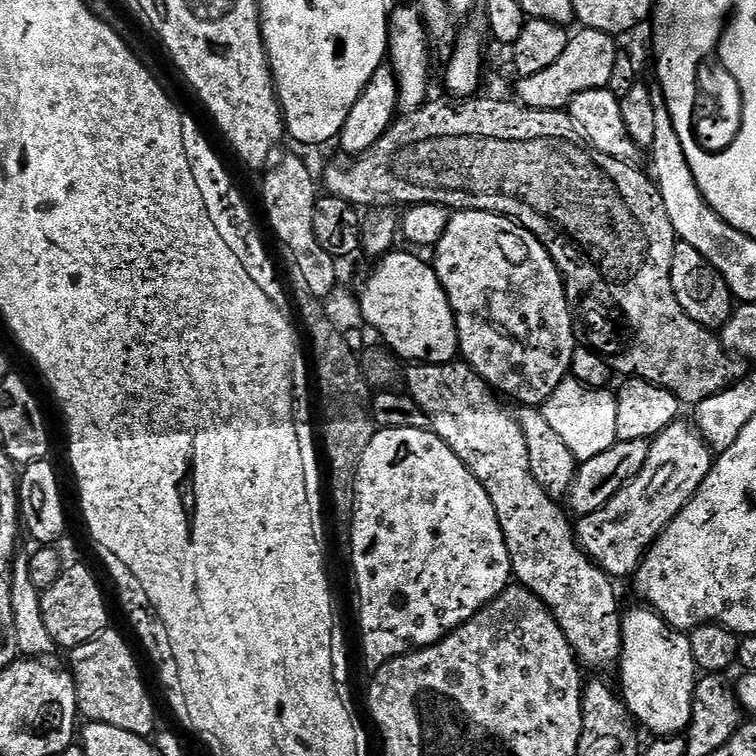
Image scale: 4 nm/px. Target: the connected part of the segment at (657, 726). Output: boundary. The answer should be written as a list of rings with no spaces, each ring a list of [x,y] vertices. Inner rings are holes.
[[[647,606],[632,608],[623,613],[620,633],[624,639],[618,673],[620,672],[619,691],[624,705],[632,713],[632,719],[641,729],[649,728],[656,738],[676,738],[687,733],[688,724],[692,721],[692,703],[698,679],[698,669],[694,654],[690,654],[690,642],[687,635],[679,628],[671,628],[668,621],[661,618]]]

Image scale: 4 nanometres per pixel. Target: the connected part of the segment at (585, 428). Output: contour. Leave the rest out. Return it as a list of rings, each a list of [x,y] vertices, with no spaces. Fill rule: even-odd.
[[[566,378],[556,387],[554,394],[550,394],[550,398],[544,401],[542,411],[546,422],[550,422],[550,426],[554,429],[554,434],[558,434],[558,438],[562,438],[562,442],[566,442],[566,446],[570,446],[577,461],[583,462],[594,458],[598,454],[610,450],[618,442],[616,438],[618,406],[616,397],[611,391],[588,388],[576,379]]]

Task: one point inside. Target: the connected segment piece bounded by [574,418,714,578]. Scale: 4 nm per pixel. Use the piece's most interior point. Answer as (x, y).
(616, 537)

